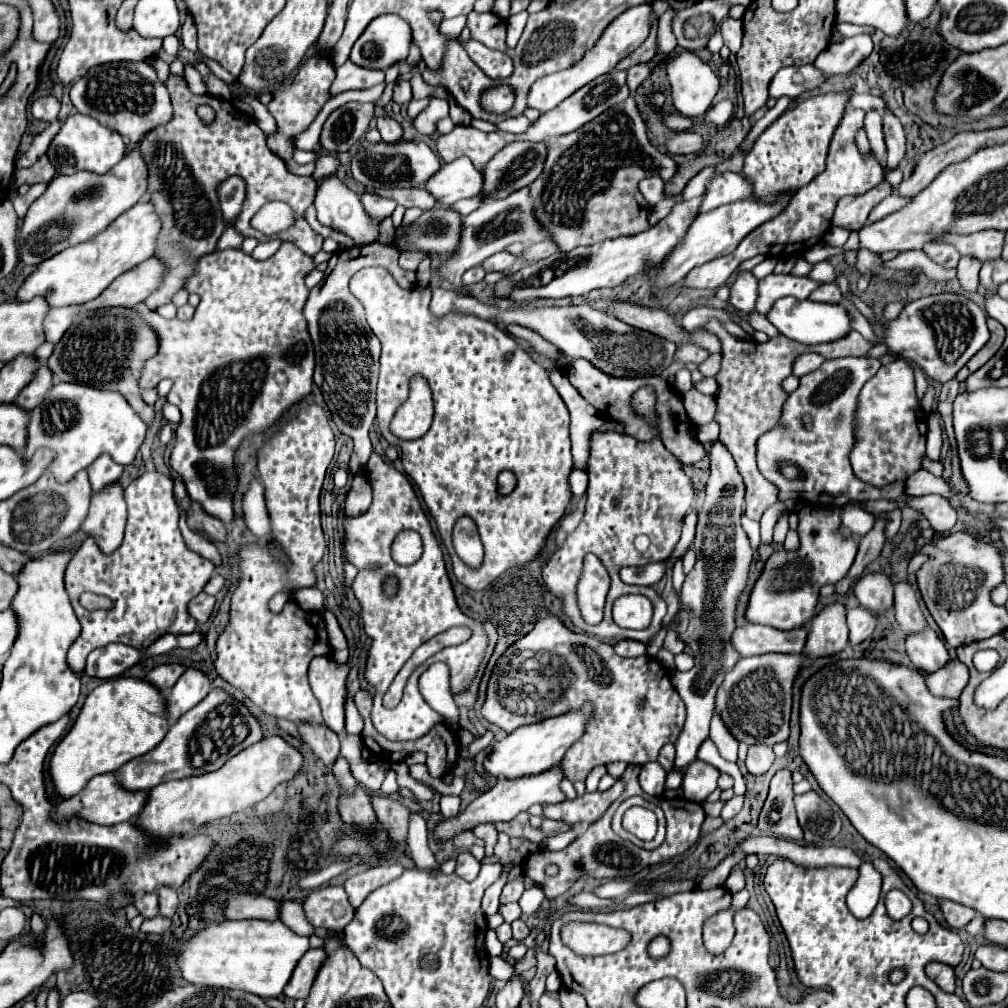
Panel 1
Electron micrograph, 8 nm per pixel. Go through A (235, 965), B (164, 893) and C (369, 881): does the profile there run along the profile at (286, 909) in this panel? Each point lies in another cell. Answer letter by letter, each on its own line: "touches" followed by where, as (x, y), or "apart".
A: touches (291, 929)
B: apart
C: apart

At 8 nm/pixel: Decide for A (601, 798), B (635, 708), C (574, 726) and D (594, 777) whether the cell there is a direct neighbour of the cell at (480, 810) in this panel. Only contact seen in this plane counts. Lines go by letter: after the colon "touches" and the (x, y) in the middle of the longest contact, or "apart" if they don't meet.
A: touches (554, 803)
B: touches (561, 770)
C: touches (526, 775)
D: apart

